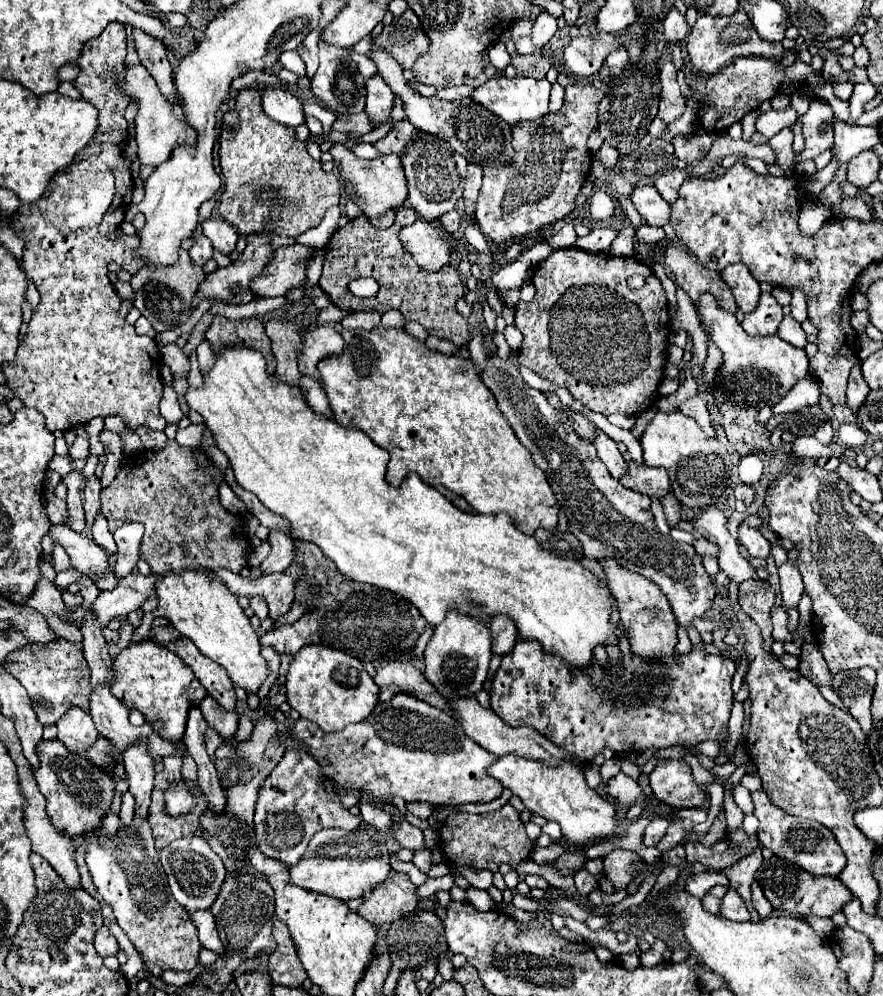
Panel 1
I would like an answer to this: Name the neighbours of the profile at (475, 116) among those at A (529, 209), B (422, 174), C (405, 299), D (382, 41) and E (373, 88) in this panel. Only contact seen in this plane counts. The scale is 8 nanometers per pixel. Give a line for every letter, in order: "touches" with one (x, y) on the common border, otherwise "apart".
A: touches (512, 156)
B: touches (448, 143)
C: apart
D: touches (388, 54)
E: touches (387, 83)

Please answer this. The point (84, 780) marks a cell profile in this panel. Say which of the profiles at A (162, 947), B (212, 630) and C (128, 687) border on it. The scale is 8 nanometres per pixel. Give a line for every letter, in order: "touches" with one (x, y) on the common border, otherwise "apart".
A: touches (92, 832)
B: apart
C: apart

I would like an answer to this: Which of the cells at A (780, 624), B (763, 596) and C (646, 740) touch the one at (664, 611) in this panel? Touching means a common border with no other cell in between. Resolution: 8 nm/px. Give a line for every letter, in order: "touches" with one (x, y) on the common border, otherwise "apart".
A: apart
B: apart
C: touches (654, 659)

